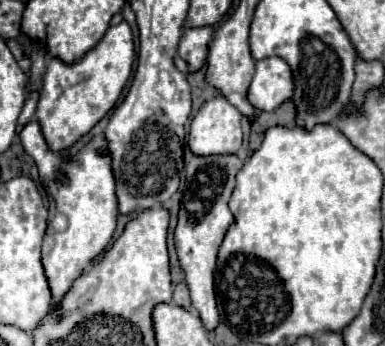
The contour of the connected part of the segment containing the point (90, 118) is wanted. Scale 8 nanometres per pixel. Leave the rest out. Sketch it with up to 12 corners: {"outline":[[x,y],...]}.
{"outline":[[122,21],[76,63],[52,57],[36,121],[50,149],[86,135],[134,63]]}

